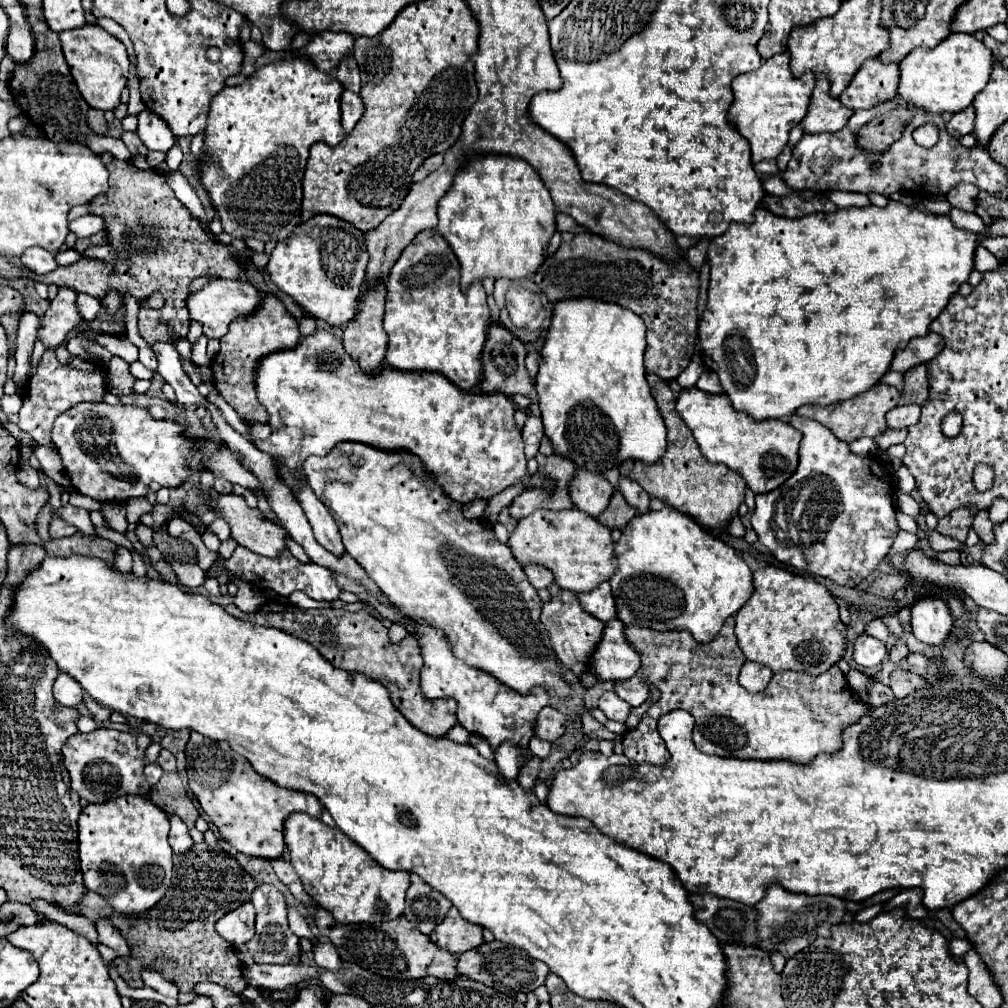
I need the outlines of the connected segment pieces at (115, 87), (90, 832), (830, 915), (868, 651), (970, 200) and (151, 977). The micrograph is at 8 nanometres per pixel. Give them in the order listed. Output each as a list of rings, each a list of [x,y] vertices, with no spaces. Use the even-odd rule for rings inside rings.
[[[86,24],[84,28],[78,30],[60,32],[60,40],[62,40],[66,62],[70,66],[70,72],[78,84],[82,98],[92,108],[114,110],[120,104],[120,92],[126,86],[128,72],[130,72],[130,58],[124,42],[108,34],[98,24]]]
[[[122,796],[106,804],[88,804],[78,818],[78,856],[84,876],[84,886],[100,896],[118,914],[144,914],[154,908],[168,892],[172,882],[172,848],[168,844],[168,814],[156,808],[148,798]]]
[[[772,884],[766,890],[766,896],[756,904],[756,910],[758,910],[760,948],[766,952],[778,950],[786,958],[792,958],[796,952],[812,944],[818,936],[830,936],[832,924],[842,922],[846,914],[846,904],[836,896],[804,896],[788,892],[780,888],[780,884]]]
[[[868,634],[858,636],[858,640],[854,642],[854,662],[858,666],[876,668],[878,664],[882,664],[884,658],[886,658],[884,642],[880,642]]]
[[[958,184],[946,194],[946,200],[954,208],[960,208],[960,210],[966,210],[966,212],[974,212],[976,206],[978,206],[978,192],[980,190],[974,184]]]
[[[142,970],[142,972],[140,972],[140,976],[142,976],[142,980],[144,980],[144,986],[154,988],[154,990],[158,990],[158,992],[162,994],[162,976],[160,976],[158,972]]]

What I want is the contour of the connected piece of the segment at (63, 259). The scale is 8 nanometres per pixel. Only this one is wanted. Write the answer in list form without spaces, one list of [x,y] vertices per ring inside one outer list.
[[[66,248],[66,250],[62,250],[62,252],[56,254],[56,262],[58,262],[60,266],[70,266],[70,264],[74,264],[74,262],[80,260],[80,258],[84,258],[84,254],[76,252],[74,248]]]

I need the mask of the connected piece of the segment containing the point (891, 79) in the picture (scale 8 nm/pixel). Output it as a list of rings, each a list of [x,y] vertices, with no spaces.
[[[868,60],[860,72],[852,78],[852,84],[840,94],[840,102],[846,108],[866,110],[874,108],[896,96],[898,88],[898,66],[880,64],[880,60]]]

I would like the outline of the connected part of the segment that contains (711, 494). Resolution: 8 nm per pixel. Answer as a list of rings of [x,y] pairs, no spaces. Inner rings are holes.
[[[648,374],[646,380],[650,384],[654,400],[658,400],[660,414],[668,428],[668,450],[662,456],[662,460],[656,464],[648,466],[648,464],[640,464],[636,460],[628,460],[628,464],[622,470],[626,472],[628,478],[636,480],[650,494],[650,498],[656,498],[660,502],[674,506],[676,510],[680,510],[684,514],[690,514],[700,526],[714,528],[714,530],[726,530],[730,520],[734,516],[738,516],[738,508],[744,502],[746,484],[744,484],[742,476],[724,464],[712,464],[712,462],[704,460],[690,428],[684,424],[684,420],[674,410],[676,396],[670,390],[668,382],[660,380],[654,374]]]

